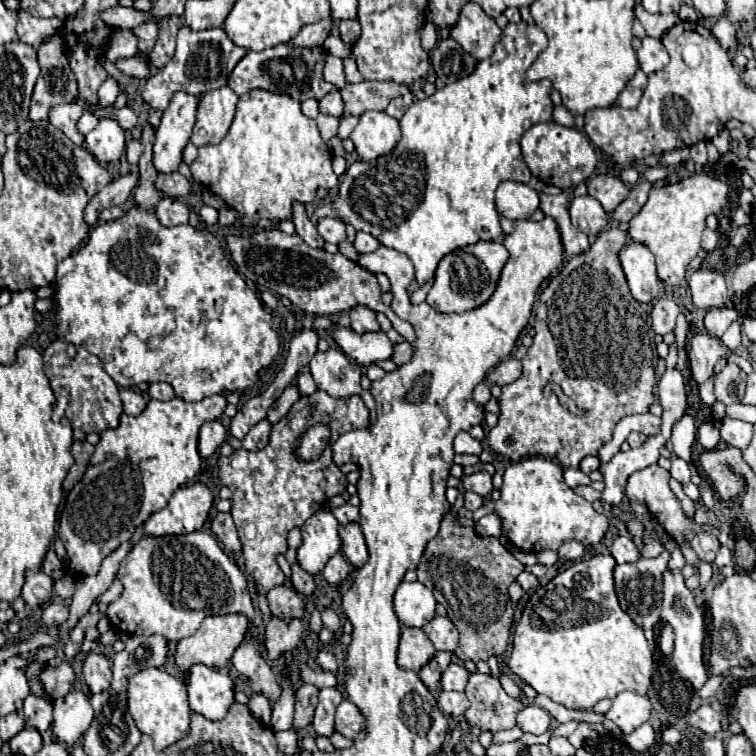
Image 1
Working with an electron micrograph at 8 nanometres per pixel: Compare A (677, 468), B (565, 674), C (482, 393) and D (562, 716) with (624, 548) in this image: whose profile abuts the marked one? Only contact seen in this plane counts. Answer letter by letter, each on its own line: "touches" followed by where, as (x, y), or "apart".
A: apart
B: touches (612, 556)
C: apart
D: apart

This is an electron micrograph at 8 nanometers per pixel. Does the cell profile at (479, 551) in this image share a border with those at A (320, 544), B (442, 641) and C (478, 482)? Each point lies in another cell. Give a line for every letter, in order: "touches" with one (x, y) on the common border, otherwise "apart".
A: apart
B: touches (458, 634)
C: apart

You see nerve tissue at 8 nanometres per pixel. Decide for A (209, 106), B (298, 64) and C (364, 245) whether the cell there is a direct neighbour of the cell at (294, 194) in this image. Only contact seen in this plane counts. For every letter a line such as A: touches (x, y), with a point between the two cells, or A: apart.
A: touches (228, 127)
B: touches (273, 93)
C: apart

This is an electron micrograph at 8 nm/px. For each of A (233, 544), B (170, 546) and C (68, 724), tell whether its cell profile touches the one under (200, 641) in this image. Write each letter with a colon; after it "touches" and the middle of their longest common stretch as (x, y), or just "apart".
A: apart
B: touches (214, 615)
C: apart

